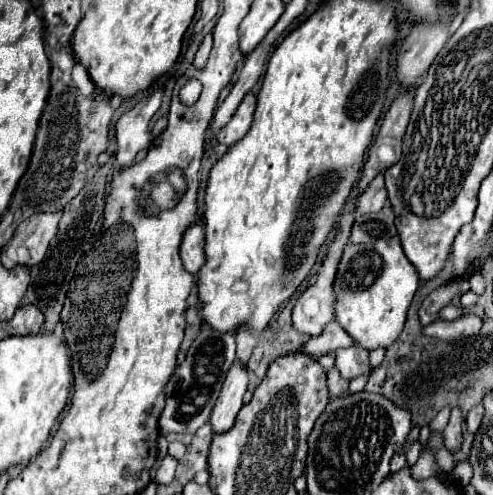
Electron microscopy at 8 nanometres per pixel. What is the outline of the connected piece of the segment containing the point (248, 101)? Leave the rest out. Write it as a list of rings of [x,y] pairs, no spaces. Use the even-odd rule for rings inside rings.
[[[246,94],[244,100],[240,102],[238,110],[234,112],[234,116],[230,118],[230,122],[218,130],[216,140],[224,146],[232,146],[234,142],[238,142],[240,138],[246,136],[246,132],[252,126],[254,120],[254,110],[256,110],[256,96],[254,94]]]

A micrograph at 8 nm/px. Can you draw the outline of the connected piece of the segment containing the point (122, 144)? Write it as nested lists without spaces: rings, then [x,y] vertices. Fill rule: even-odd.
[[[158,88],[150,96],[142,98],[130,112],[126,112],[118,118],[116,160],[120,166],[128,166],[130,162],[134,162],[136,154],[142,148],[150,146],[152,134],[148,130],[148,124],[150,124],[150,118],[154,116],[154,112],[160,108],[160,100],[162,100],[162,88]]]

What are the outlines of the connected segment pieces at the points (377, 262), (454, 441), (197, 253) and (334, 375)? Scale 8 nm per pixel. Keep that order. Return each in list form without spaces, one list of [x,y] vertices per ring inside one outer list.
[[[398,236],[380,238],[380,240],[374,240],[374,242],[366,242],[366,244],[348,244],[346,250],[344,250],[344,256],[340,260],[336,280],[334,280],[334,292],[336,292],[336,298],[338,298],[336,320],[356,340],[358,346],[362,346],[366,350],[388,348],[400,336],[400,332],[404,328],[406,314],[408,314],[408,308],[412,304],[418,282],[420,282],[418,272],[412,266],[412,262],[406,258]]]
[[[454,408],[452,414],[450,414],[450,420],[448,420],[448,426],[446,426],[444,432],[442,432],[444,448],[446,448],[448,452],[452,452],[452,454],[458,452],[460,446],[462,446],[462,424],[464,424],[462,414],[460,414],[458,408]]]
[[[196,218],[196,222],[192,226],[188,226],[188,230],[184,232],[180,256],[182,256],[184,268],[196,276],[204,264],[204,224],[202,224],[202,218]]]
[[[336,368],[328,370],[328,392],[332,398],[344,396],[348,392],[348,380],[344,380]]]

